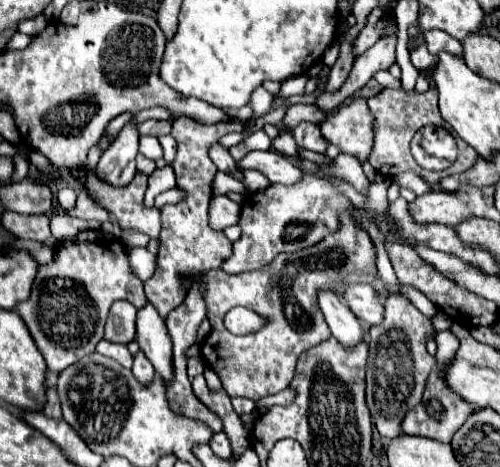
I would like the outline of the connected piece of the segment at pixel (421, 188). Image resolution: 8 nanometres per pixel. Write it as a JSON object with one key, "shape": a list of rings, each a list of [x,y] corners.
{"shape":[[[404,172],[398,176],[392,176],[391,182],[396,182],[401,188],[408,188],[416,192],[417,196],[423,195],[430,191],[430,186],[426,181],[414,173]]]}

